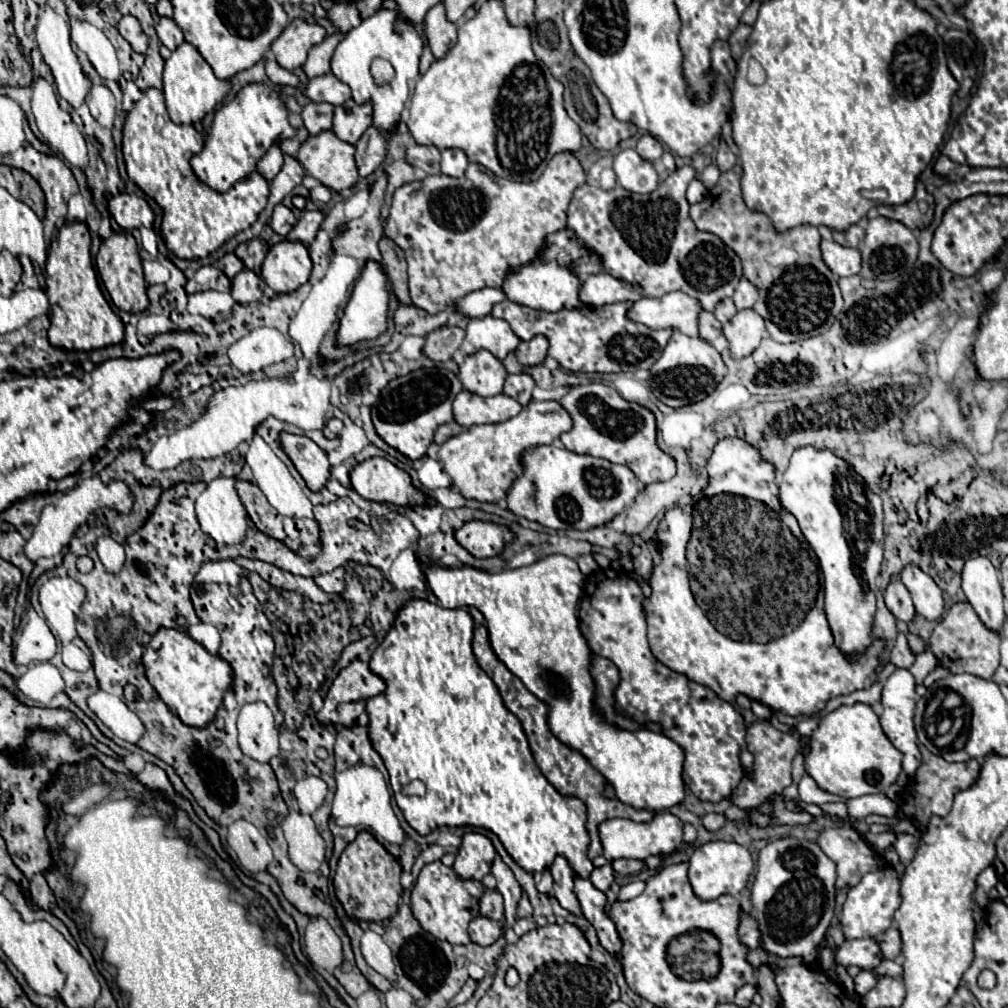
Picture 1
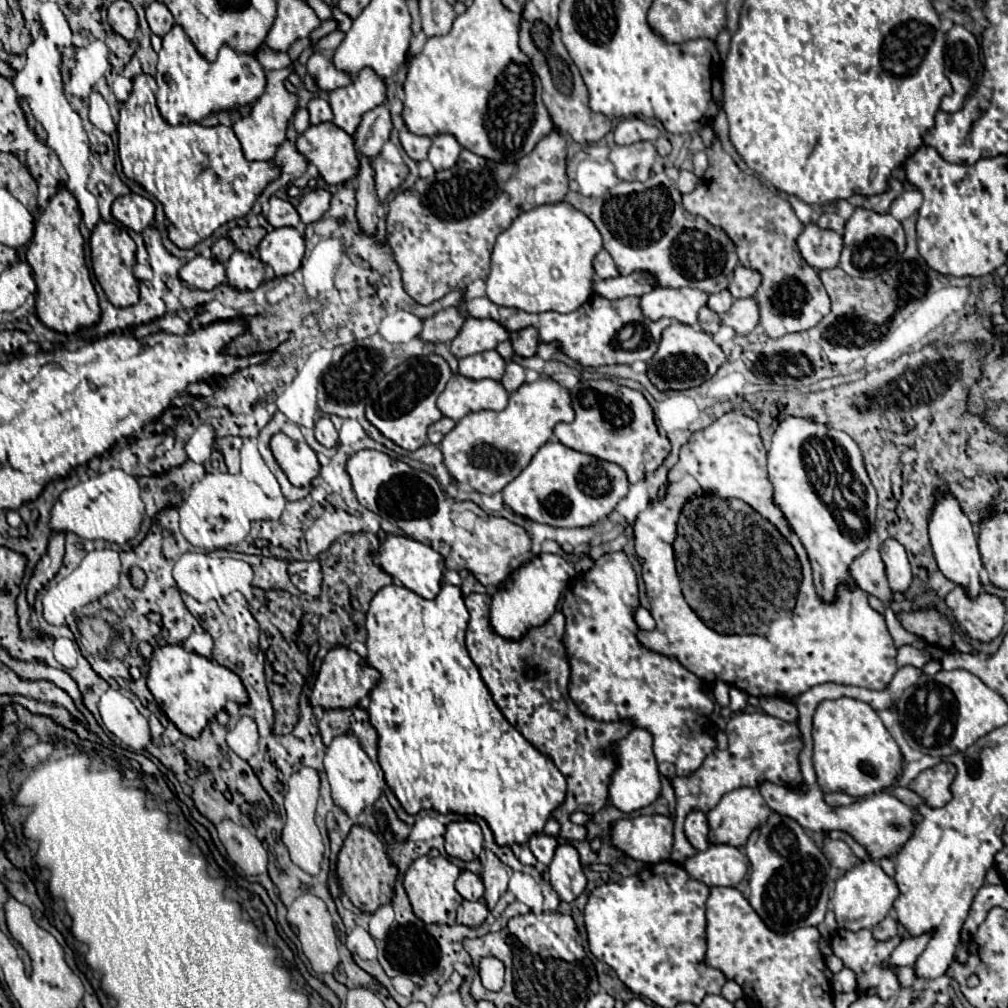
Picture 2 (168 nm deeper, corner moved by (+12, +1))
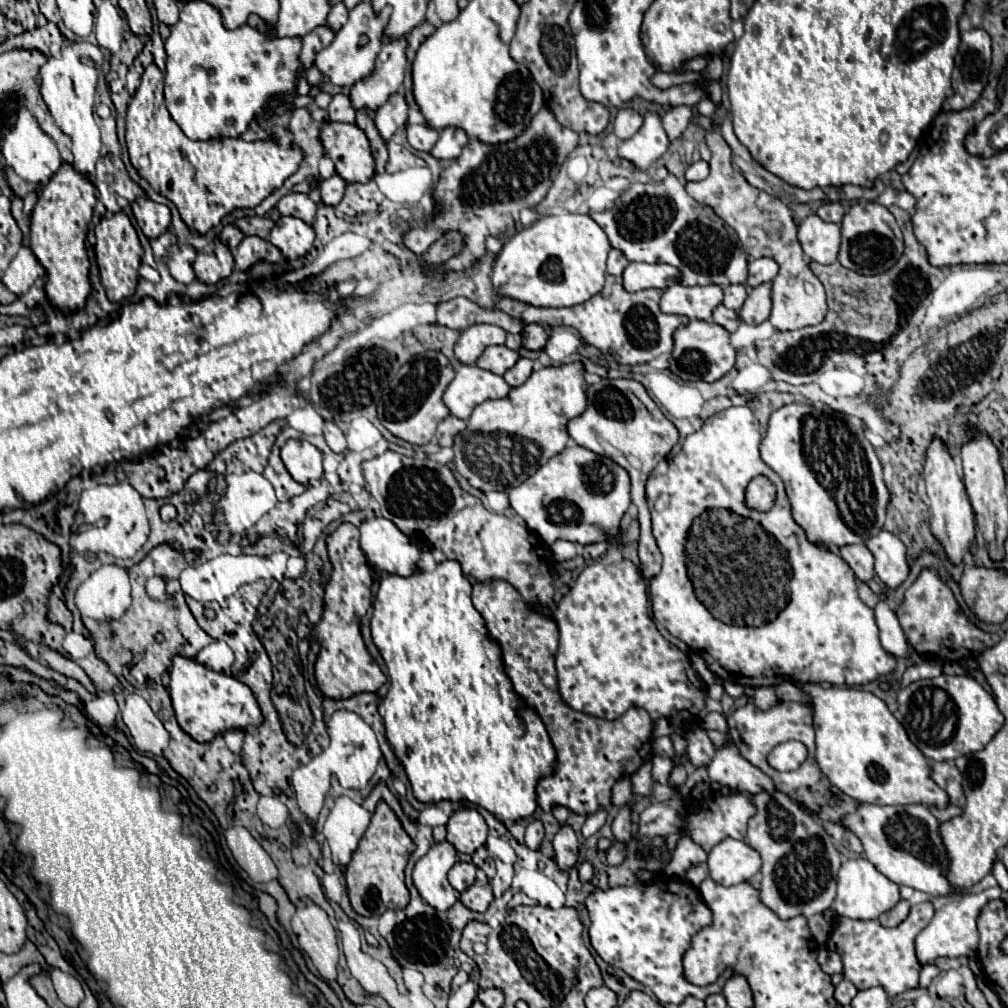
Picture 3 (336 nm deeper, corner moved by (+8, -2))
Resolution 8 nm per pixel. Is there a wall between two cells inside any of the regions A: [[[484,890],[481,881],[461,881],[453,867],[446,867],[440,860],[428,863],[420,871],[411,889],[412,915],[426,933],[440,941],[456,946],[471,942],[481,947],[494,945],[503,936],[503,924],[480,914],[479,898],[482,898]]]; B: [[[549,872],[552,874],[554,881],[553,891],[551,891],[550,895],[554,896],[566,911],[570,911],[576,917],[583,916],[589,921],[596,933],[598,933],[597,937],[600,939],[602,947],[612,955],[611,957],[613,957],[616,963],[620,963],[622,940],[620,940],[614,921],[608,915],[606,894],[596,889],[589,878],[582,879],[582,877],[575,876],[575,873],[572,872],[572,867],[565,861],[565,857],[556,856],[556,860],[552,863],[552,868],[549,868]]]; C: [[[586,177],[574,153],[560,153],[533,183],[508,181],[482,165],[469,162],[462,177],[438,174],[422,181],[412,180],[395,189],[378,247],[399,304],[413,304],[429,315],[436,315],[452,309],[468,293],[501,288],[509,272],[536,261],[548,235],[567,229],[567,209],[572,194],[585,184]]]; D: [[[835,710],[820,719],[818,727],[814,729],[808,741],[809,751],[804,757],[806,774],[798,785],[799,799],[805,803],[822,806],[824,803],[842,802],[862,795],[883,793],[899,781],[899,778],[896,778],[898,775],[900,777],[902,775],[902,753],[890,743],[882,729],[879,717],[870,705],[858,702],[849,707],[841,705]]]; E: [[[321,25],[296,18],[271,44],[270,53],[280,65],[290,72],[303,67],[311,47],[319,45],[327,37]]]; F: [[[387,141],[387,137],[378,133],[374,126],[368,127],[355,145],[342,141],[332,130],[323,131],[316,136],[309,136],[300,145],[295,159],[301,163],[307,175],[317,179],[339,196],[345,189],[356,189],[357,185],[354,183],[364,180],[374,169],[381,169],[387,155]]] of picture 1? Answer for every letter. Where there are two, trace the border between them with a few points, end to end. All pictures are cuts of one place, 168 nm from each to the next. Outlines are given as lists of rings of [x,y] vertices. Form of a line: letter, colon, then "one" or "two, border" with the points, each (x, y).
A: two, border (481, 914), (467, 927), (471, 941)
B: two, border (575, 876), (573, 878), (573, 889), (583, 915)
C: two, border (382, 236), (390, 239), (403, 253), (407, 265), (408, 290), (412, 303)
D: two, border (806, 774), (819, 788), (835, 794), (842, 800)
E: one
F: two, border (355, 145), (354, 161), (360, 180)

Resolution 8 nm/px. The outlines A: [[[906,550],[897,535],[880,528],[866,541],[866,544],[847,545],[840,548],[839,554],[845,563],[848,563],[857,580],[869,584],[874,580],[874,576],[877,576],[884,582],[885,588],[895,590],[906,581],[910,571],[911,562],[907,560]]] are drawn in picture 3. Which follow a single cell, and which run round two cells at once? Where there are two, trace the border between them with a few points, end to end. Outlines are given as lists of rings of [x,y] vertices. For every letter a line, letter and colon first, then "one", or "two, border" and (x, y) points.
A: two, border (865, 544), (872, 555), (876, 575)

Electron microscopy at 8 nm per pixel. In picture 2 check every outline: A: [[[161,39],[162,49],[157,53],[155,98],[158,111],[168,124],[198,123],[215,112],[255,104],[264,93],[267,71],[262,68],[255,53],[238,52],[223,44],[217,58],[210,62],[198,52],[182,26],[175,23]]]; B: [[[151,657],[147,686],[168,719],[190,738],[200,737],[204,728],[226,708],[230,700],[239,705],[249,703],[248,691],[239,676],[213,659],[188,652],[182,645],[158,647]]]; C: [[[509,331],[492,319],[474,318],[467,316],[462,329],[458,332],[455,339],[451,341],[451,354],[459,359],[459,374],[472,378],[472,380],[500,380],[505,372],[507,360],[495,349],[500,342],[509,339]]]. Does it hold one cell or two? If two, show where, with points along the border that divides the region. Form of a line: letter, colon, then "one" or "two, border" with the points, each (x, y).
A: one
B: one
C: two, border (494, 350), (487, 349), (471, 353), (459, 359)

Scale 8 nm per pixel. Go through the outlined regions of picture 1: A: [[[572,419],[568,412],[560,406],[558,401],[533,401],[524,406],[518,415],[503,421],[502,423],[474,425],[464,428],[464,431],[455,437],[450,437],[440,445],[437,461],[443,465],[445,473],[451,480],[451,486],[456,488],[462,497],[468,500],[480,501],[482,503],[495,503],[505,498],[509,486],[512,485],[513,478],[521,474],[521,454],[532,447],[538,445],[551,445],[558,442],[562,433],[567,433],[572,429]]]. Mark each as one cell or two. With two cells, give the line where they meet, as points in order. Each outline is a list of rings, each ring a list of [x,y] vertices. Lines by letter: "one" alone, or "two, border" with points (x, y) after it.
A: one

